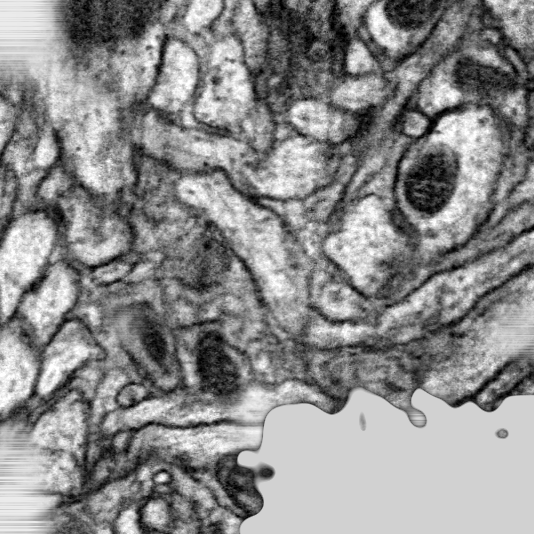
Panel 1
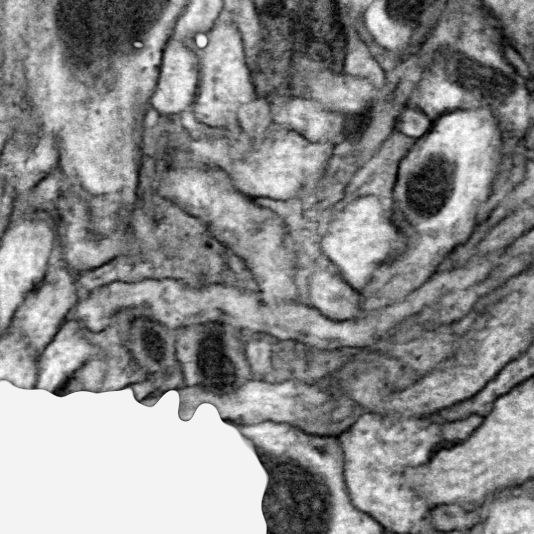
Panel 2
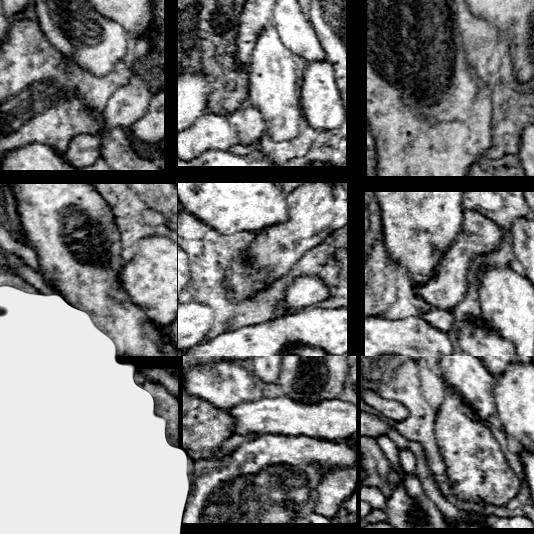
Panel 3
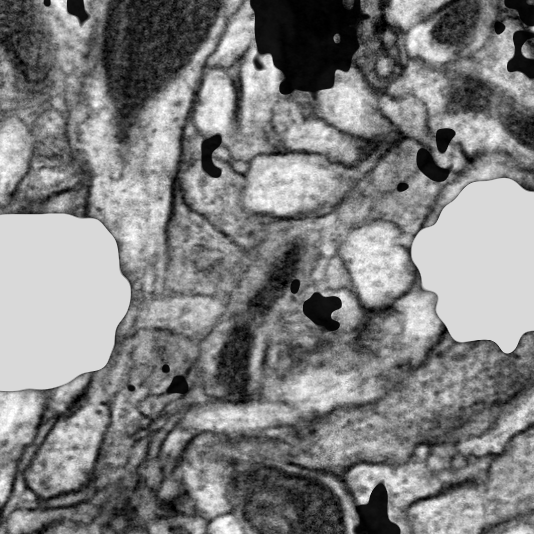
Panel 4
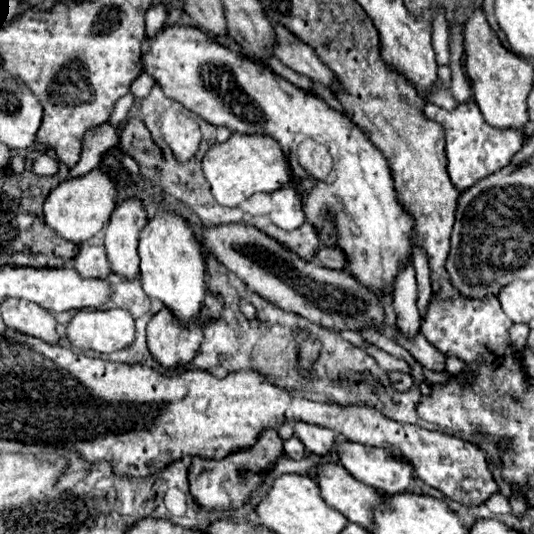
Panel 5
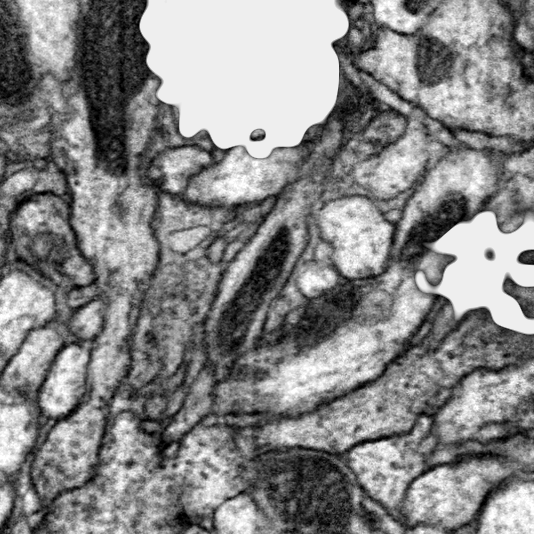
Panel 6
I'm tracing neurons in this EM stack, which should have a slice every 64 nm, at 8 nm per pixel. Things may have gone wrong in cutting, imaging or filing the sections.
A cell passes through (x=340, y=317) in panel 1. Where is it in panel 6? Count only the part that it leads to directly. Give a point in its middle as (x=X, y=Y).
(x=313, y=279)

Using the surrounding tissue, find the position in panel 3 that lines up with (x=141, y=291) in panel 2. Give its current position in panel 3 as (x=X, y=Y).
(x=385, y=328)

